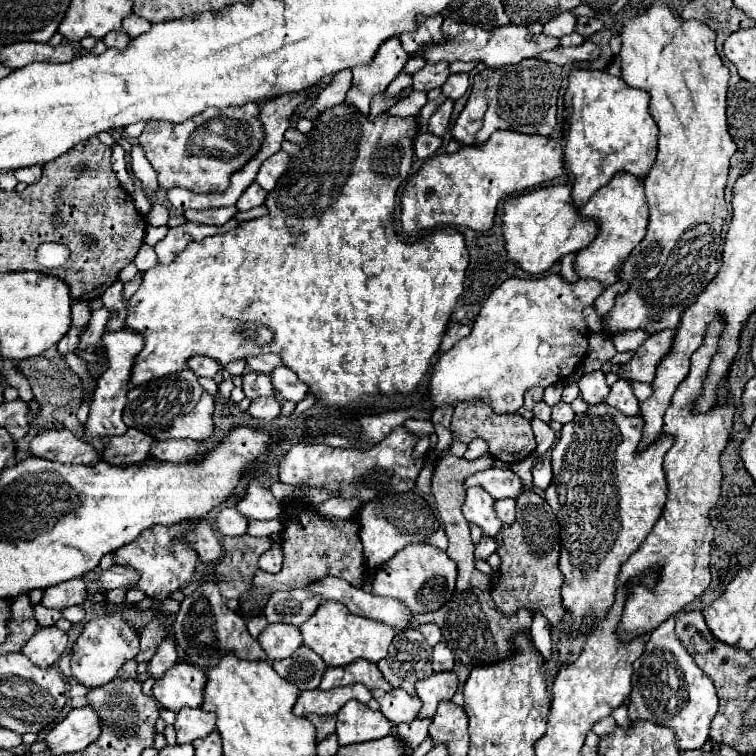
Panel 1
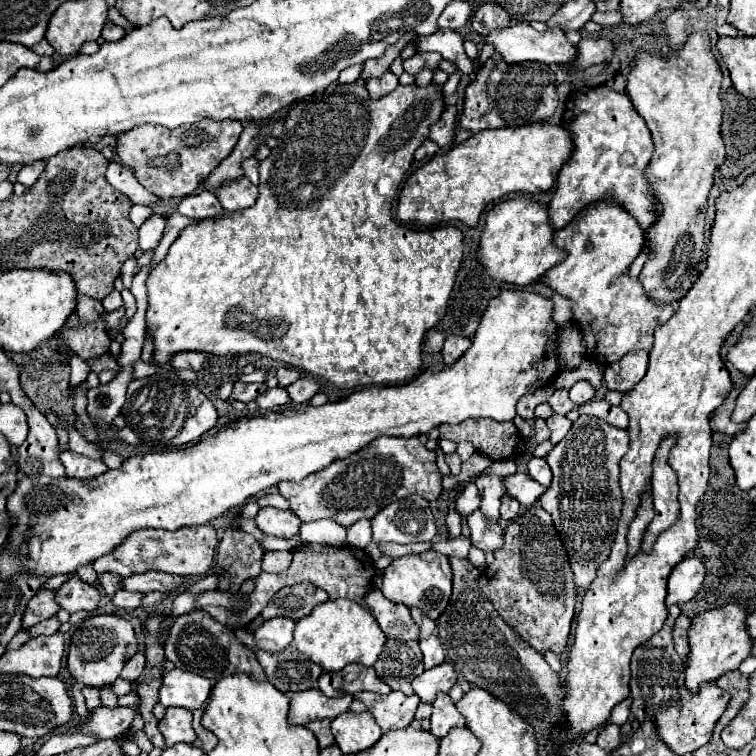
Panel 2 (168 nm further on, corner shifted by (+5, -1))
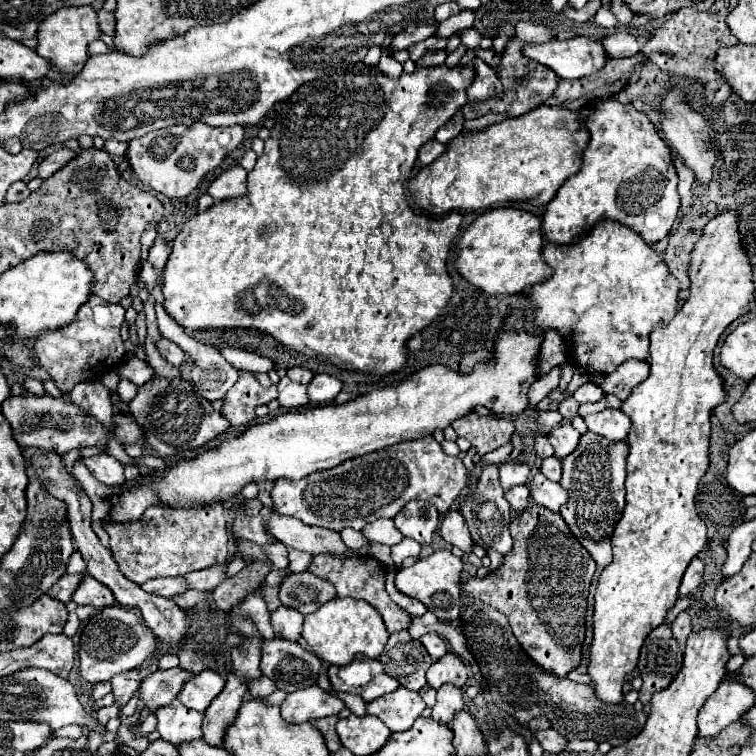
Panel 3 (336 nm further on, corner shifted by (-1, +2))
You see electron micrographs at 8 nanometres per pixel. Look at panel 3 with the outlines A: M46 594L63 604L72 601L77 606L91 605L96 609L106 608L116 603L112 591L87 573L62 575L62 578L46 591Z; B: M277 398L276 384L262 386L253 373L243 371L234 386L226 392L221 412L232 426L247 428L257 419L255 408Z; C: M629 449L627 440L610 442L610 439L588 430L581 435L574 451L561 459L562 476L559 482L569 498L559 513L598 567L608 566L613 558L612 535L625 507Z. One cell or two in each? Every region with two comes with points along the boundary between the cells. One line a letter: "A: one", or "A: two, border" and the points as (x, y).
A: two, border (84, 574), (71, 594), (71, 600)
B: one
C: one

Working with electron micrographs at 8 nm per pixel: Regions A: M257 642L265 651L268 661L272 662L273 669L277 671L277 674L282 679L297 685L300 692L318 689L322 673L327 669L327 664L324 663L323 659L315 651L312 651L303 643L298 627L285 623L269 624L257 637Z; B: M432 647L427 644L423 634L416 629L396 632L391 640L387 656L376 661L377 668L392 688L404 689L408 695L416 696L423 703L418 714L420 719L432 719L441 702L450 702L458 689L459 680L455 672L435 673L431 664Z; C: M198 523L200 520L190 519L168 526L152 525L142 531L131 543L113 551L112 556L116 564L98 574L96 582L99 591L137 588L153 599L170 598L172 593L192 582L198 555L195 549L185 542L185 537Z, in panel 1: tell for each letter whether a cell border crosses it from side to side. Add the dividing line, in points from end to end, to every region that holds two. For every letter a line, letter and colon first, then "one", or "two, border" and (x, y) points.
A: two, border (304, 644), (301, 644), (290, 655), (272, 662)
B: two, border (433, 672), (415, 684), (416, 695)
C: two, border (115, 564), (128, 566), (137, 573), (134, 587)

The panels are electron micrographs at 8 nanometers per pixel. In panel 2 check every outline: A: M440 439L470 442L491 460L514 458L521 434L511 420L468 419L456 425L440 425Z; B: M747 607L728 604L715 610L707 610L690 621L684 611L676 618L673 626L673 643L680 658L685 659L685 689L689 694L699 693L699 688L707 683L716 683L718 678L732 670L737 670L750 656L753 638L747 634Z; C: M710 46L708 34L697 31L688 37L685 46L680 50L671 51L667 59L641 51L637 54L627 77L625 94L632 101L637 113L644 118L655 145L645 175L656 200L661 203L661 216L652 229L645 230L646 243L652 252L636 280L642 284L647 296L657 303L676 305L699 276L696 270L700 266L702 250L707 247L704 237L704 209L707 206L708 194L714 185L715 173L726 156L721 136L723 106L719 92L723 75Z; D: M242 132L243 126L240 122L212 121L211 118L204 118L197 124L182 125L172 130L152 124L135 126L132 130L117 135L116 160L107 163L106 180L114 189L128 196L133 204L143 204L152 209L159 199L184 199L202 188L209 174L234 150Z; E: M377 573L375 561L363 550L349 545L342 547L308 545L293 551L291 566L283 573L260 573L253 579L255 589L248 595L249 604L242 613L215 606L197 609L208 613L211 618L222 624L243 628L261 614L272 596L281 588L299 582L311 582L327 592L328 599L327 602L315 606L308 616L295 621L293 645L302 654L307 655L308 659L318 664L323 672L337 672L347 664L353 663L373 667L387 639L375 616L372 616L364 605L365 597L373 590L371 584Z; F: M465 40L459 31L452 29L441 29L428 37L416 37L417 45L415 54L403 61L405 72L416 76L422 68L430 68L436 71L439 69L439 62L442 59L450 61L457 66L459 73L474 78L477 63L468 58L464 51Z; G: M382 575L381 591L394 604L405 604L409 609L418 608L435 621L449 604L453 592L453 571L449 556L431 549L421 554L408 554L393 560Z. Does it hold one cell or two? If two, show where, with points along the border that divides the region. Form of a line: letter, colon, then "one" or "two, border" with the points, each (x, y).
A: one
B: two, border (691, 621), (687, 630), (688, 652), (685, 658)
C: one
D: two, border (115, 160), (125, 165), (135, 178), (158, 199)
E: two, border (328, 598), (352, 599), (363, 604)
F: two, border (416, 51), (436, 51), (443, 58)
G: one

